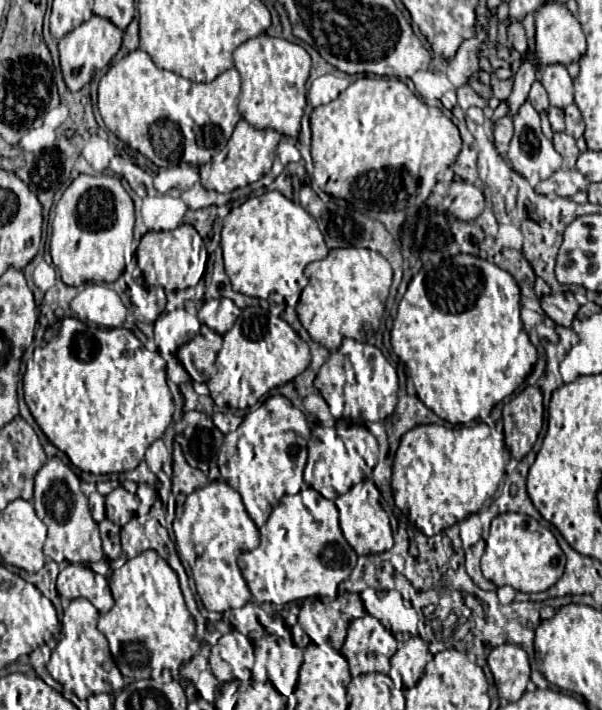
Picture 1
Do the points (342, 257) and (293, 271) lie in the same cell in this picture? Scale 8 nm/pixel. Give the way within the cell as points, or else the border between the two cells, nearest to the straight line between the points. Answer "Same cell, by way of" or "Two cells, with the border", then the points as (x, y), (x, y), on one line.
Two cells, with the border (295, 307), (298, 304), (301, 292), (308, 284), (308, 280), (304, 275), (305, 268), (317, 260), (326, 258), (330, 249)

